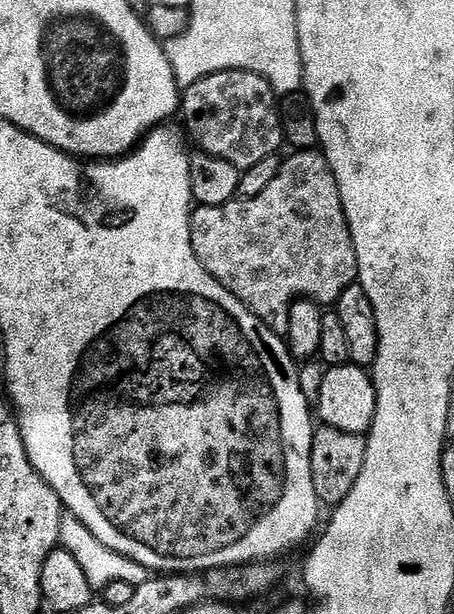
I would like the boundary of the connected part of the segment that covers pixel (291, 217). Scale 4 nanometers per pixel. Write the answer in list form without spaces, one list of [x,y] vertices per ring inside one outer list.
[[[301,149],[291,155],[293,157],[287,158],[285,156],[281,160],[278,175],[270,183],[270,187],[266,187],[266,191],[262,191],[262,195],[237,199],[222,207],[196,205],[192,210],[192,222],[190,223],[190,239],[194,247],[194,255],[198,255],[202,267],[206,267],[206,271],[210,271],[210,275],[214,275],[214,279],[218,279],[218,283],[222,283],[222,287],[226,287],[226,291],[233,293],[251,313],[258,315],[258,319],[262,319],[262,323],[266,323],[266,327],[270,327],[275,333],[281,335],[288,332],[288,320],[294,302],[307,299],[315,301],[321,307],[332,307],[335,306],[336,300],[342,295],[342,291],[346,291],[346,287],[355,285],[358,281],[356,275],[358,259],[354,251],[354,239],[350,235],[346,211],[342,207],[342,195],[338,191],[338,179],[334,179],[334,171],[330,167],[330,163],[324,158],[323,152],[316,149]]]

